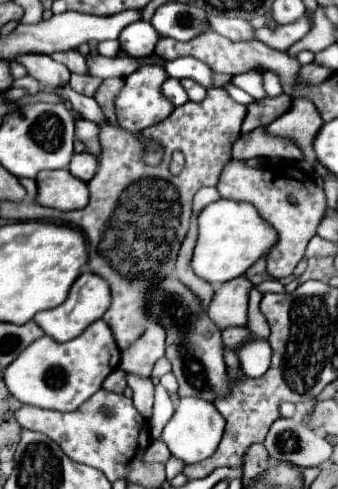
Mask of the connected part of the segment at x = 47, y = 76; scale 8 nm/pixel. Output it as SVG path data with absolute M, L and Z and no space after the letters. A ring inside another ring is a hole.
M36 53L20 55L20 57L16 57L16 61L20 61L28 69L28 75L32 75L34 79L40 81L40 87L42 87L44 93L50 93L50 95L60 97L62 103L66 105L66 109L72 111L70 101L66 101L60 95L60 89L70 83L70 71L64 65L56 63L48 55L36 55Z

